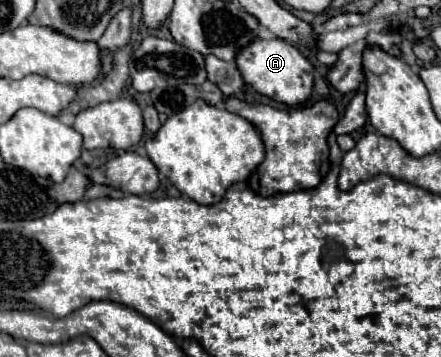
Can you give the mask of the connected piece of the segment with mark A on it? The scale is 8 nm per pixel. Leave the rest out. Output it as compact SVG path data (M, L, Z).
M280 38L274 40L254 40L242 54L236 58L236 66L242 72L242 78L246 84L250 84L256 92L286 104L286 106L298 106L312 98L314 92L314 66L312 62L300 54L300 50Z

